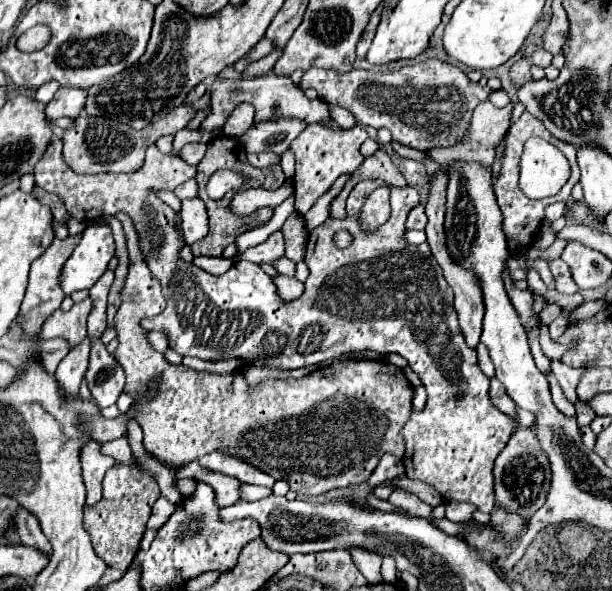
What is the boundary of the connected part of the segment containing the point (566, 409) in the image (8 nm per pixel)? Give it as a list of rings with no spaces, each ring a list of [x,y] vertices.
[[[550,374],[550,376],[548,376],[548,380],[550,380],[550,390],[552,390],[552,394],[554,394],[554,404],[556,404],[556,408],[558,408],[564,416],[574,416],[574,414],[576,414],[574,404],[570,404],[570,402],[564,398],[562,388],[560,388],[560,386],[558,386],[558,382],[556,382],[556,376],[554,376],[554,374]]]

